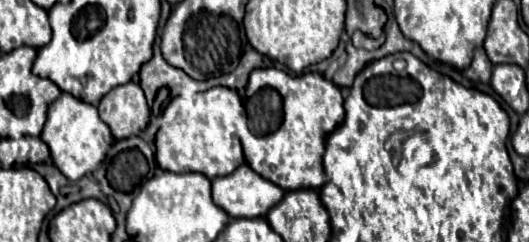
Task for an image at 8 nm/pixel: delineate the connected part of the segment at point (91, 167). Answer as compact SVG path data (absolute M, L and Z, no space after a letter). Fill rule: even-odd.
M66 92L56 102L50 104L48 118L46 118L40 138L48 144L50 156L54 160L56 168L72 182L98 170L102 160L106 158L110 144L114 142L110 128L100 120L96 106L80 102L78 98L74 98L72 94L66 94Z

